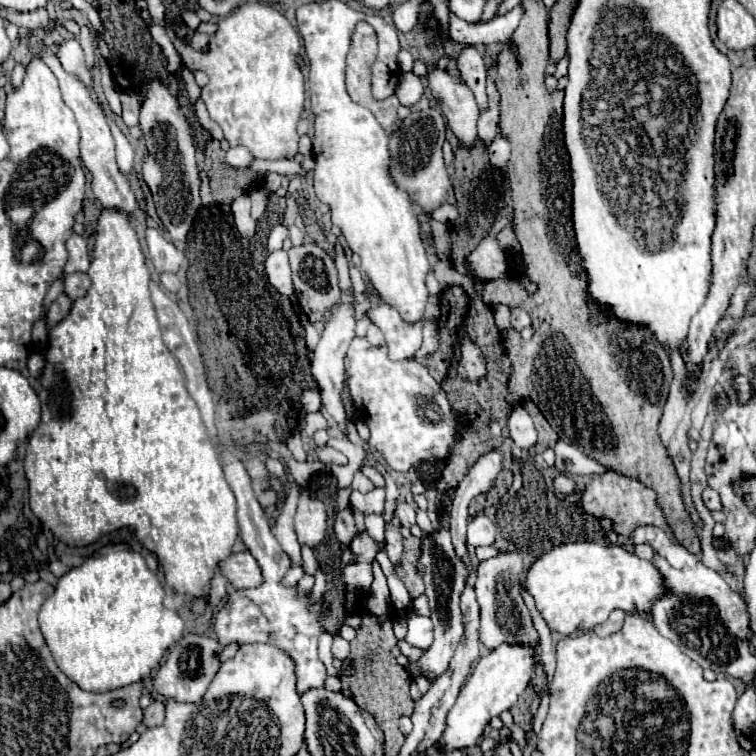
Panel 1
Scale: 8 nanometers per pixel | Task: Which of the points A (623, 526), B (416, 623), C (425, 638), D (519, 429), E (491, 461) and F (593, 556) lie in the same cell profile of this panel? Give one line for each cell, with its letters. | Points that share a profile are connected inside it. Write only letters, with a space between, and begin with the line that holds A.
A
B C
D
E
F

